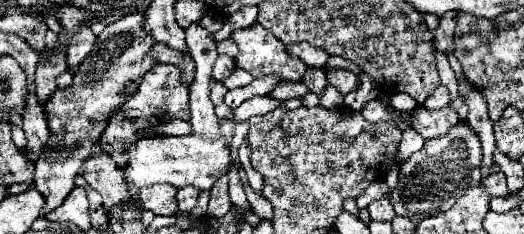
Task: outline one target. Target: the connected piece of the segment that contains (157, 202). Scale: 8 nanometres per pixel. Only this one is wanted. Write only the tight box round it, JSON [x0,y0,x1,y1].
[132,184,176,214]

